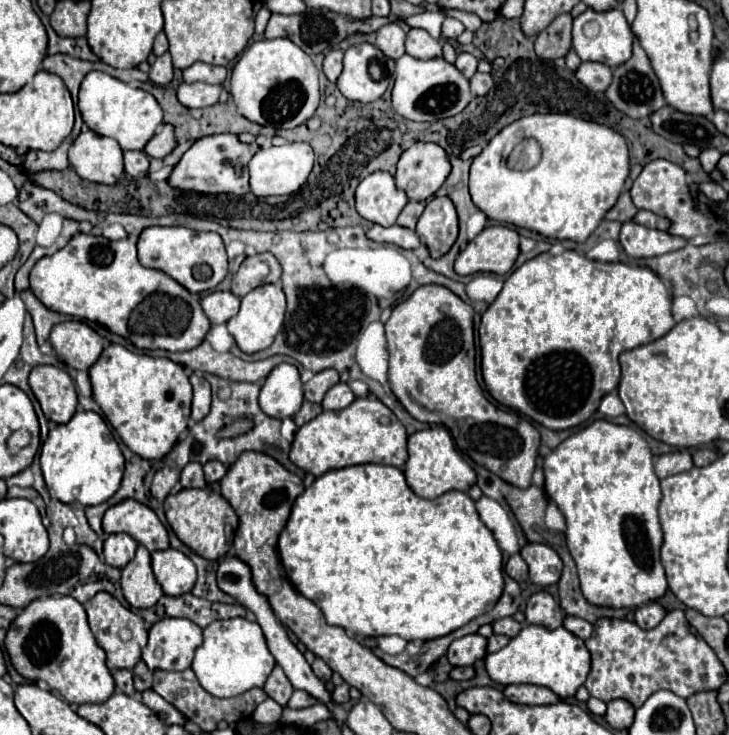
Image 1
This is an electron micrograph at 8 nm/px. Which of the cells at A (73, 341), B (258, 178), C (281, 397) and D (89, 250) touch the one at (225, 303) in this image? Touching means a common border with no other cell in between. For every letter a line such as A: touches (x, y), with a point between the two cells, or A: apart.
A: apart
B: apart
C: apart
D: touches (204, 312)

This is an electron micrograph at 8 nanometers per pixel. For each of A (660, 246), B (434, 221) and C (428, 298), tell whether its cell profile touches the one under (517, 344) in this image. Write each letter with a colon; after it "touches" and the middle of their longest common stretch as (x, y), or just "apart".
A: touches (637, 258)
B: apart
C: touches (501, 405)

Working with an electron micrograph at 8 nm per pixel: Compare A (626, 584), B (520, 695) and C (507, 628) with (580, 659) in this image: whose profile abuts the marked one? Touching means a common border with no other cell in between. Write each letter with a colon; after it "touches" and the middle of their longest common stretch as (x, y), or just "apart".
A: apart
B: touches (536, 685)
C: touches (517, 633)

